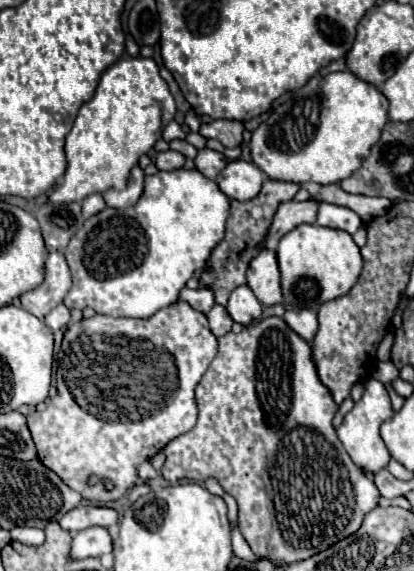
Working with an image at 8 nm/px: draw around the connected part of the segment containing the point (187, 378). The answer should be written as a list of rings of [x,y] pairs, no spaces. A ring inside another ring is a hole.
[[[175,302],[143,320],[95,314],[89,320],[71,322],[59,352],[55,374],[57,396],[43,412],[27,416],[39,460],[85,500],[109,502],[125,496],[139,480],[137,468],[145,460],[151,460],[173,438],[195,426],[197,406],[193,390],[215,354],[217,338],[211,334],[205,314],[187,302]],[[89,476],[97,476],[99,482],[89,484]],[[103,480],[111,480],[113,488],[105,488]]]

